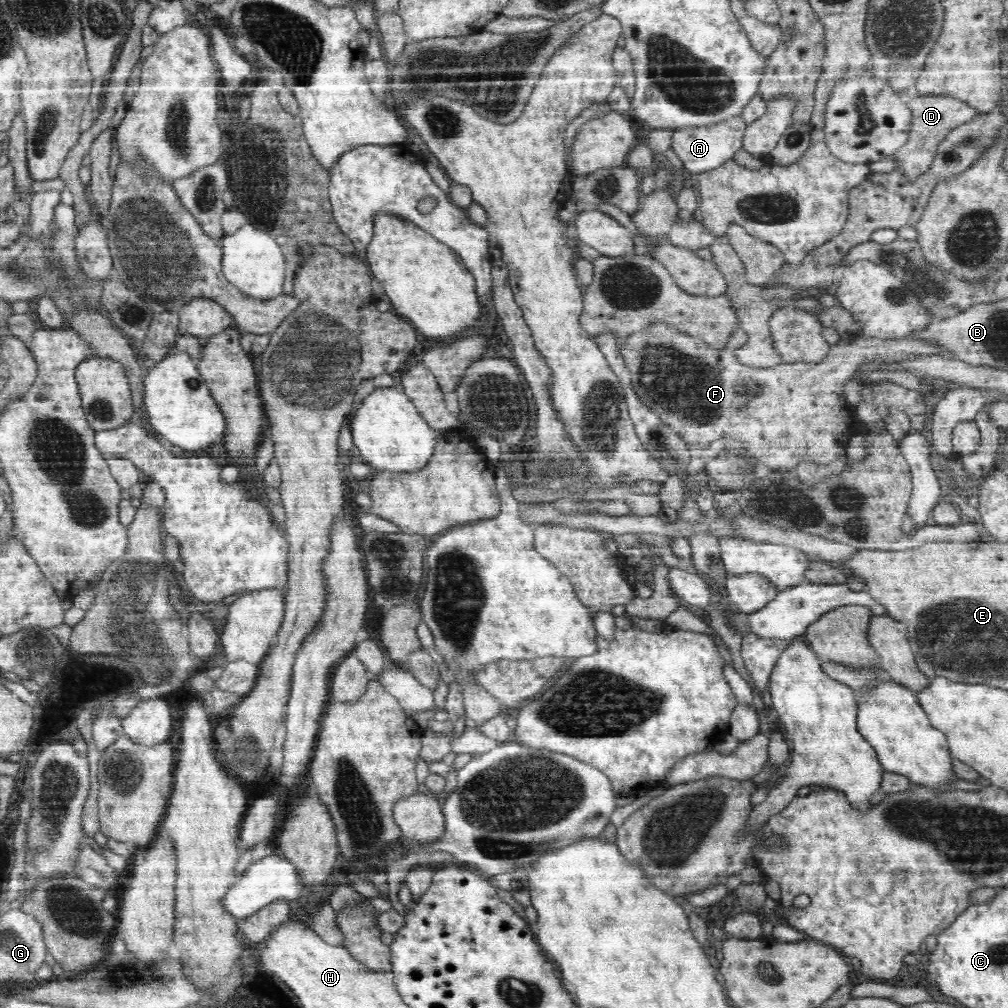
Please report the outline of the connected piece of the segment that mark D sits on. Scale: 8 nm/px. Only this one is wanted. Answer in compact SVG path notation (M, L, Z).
M911 93L908 95L907 103L907 108L911 112L910 139L891 156L896 157L896 161L898 161L898 166L894 168L895 172L900 172L905 182L914 182L918 176L921 176L932 166L938 147L942 144L942 140L954 130L954 127L970 122L972 118L980 115L981 112L957 98L942 95L917 95Z

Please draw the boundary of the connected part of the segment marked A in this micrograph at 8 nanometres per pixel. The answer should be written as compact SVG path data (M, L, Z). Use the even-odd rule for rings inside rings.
M731 115L718 123L706 126L686 126L674 130L671 136L671 149L683 162L686 175L689 173L702 173L707 170L722 166L724 162L734 158L734 155L743 149L743 137L748 124L741 115Z

